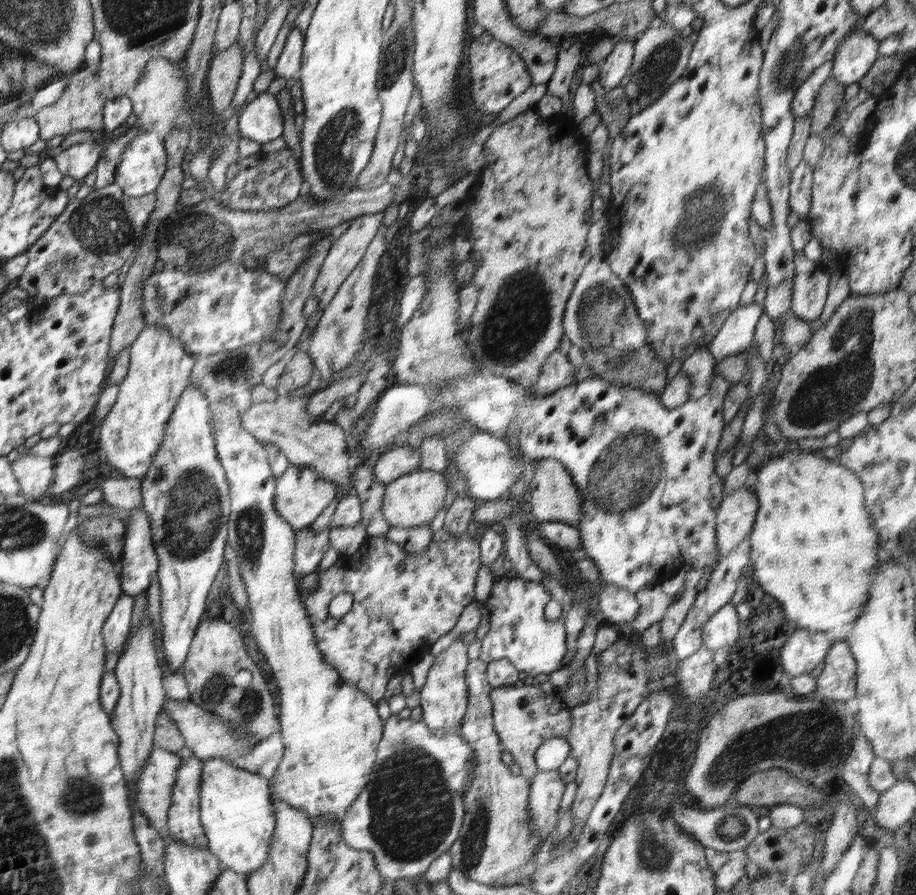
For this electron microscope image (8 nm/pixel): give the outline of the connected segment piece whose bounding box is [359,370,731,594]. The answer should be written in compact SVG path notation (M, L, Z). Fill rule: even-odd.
M476 370L476 373L468 373L468 375L462 375L462 377L456 377L452 381L446 381L444 387L442 385L434 385L434 383L428 383L426 385L416 385L408 383L392 384L385 390L382 397L378 398L377 402L372 406L371 416L366 420L366 429L362 439L360 440L360 446L362 447L365 456L367 452L378 448L380 446L391 446L396 443L404 432L408 430L416 422L420 420L422 416L430 414L432 410L438 410L438 408L446 408L448 406L454 406L456 410L460 410L464 414L464 418L472 424L472 427L484 429L492 435L496 435L504 440L508 439L510 433L518 435L518 445L520 445L520 451L522 454L528 455L532 459L553 458L560 461L568 471L568 474L572 476L574 480L574 486L578 488L578 494L580 494L580 512L582 512L581 522L577 526L579 531L581 548L586 550L586 557L594 563L594 566L598 568L600 573L599 578L604 583L618 586L620 589L625 589L628 593L636 594L638 590L644 589L646 586L655 584L662 584L670 577L677 574L680 570L686 569L690 566L690 570L700 570L706 577L710 577L712 572L718 565L720 555L717 553L716 538L715 538L715 519L718 512L720 503L724 500L724 477L718 476L715 471L716 459L715 452L718 449L720 442L720 436L722 436L722 430L724 430L725 423L723 421L723 404L726 398L726 393L731 387L730 381L726 380L724 375L716 374L716 378L711 382L706 394L701 398L690 399L684 404L677 407L664 407L660 403L660 399L654 392L644 392L644 390L638 390L636 388L622 388L622 386L616 386L616 384L610 384L602 378L596 378L589 376L588 378L564 386L552 394L536 394L536 390L524 390L524 386L512 382L508 378L502 376L496 376L496 374L485 373Z

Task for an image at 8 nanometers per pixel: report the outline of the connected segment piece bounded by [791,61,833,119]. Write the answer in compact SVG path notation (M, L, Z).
M832 61L825 62L825 64L812 71L809 78L798 87L799 90L794 94L791 111L795 118L811 117L818 91L822 88L824 82L831 78L832 68Z

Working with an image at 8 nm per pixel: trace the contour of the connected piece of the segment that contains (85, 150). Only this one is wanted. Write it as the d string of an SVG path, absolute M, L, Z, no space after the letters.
M94 140L71 145L60 154L52 156L62 177L83 181L84 176L88 176L99 164L103 153L104 146L96 144Z

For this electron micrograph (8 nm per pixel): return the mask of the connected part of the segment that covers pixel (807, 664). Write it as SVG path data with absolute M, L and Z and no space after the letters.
M801 627L788 639L782 650L782 669L789 676L810 674L828 655L830 646L835 641L834 634L813 631Z

